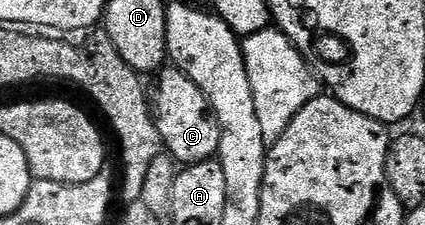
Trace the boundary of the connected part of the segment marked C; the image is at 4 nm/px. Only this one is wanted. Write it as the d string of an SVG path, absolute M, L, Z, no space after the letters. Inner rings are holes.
M172 65L162 67L150 79L153 80L147 83L149 114L153 117L162 148L181 165L210 162L219 149L219 125L199 85Z

